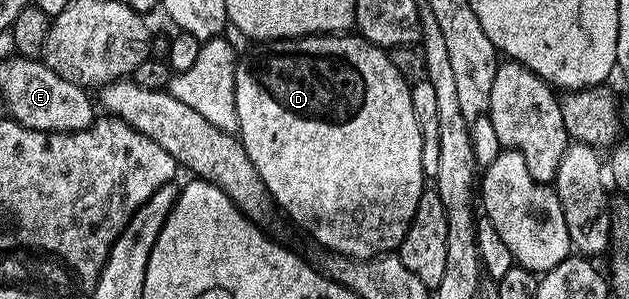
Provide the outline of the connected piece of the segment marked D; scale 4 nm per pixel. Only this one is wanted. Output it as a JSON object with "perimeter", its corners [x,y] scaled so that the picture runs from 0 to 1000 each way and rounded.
{"perimeter":[[[566,110],[486,117],[474,130],[415,140],[380,187],[372,244],[372,351],[378,365],[380,472],[391,498],[391,525],[397,525],[404,565],[410,565],[410,592],[417,592],[434,682],[444,702],[447,692],[486,783],[498,786],[510,813],[510,829],[564,866],[593,866],[596,853],[614,853],[634,829],[645,793],[645,766],[652,766],[658,699],[665,699],[665,672],[677,635],[677,602],[671,579],[674,462],[665,431],[665,391],[658,391],[653,288],[639,244],[626,231],[612,161],[595,154]]]}

